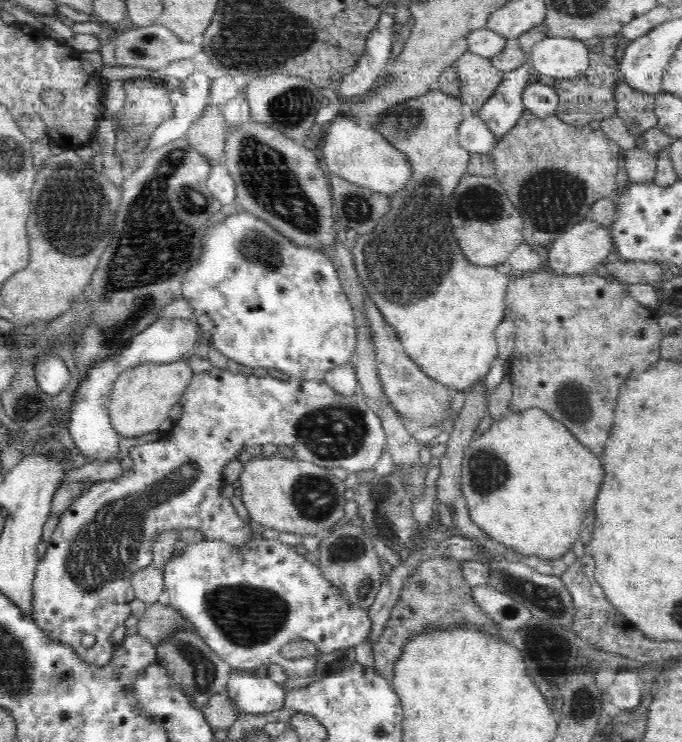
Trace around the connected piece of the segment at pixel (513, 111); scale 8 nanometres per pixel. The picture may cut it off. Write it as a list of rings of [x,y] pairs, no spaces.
[[[530,62],[518,66],[506,74],[500,83],[499,90],[491,96],[477,115],[484,120],[492,134],[496,136],[495,142],[500,140],[509,130],[512,130],[525,111],[522,94],[526,85],[534,78]]]

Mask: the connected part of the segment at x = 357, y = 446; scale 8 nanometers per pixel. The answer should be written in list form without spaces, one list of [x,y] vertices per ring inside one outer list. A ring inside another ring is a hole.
[[[213,367],[210,372],[202,372],[195,374],[186,391],[179,400],[182,405],[182,414],[180,418],[174,421],[174,426],[171,431],[162,435],[162,438],[157,441],[148,442],[142,445],[132,446],[128,448],[130,458],[132,458],[132,468],[123,470],[117,479],[109,481],[95,482],[82,492],[82,496],[78,496],[75,502],[72,502],[69,510],[59,516],[59,522],[52,533],[47,551],[43,559],[37,561],[37,569],[33,577],[33,597],[32,610],[35,623],[41,629],[45,629],[54,641],[63,641],[71,645],[75,649],[80,659],[87,662],[93,668],[105,668],[114,662],[114,654],[117,646],[112,645],[112,632],[118,626],[124,623],[124,620],[130,616],[130,602],[136,600],[136,595],[132,588],[132,576],[136,572],[140,572],[143,568],[153,564],[153,548],[156,539],[160,535],[166,534],[167,531],[181,531],[186,528],[192,528],[194,531],[199,531],[209,542],[225,543],[226,546],[233,547],[237,554],[242,554],[244,550],[252,542],[254,542],[255,534],[250,529],[250,525],[243,521],[236,513],[236,510],[231,504],[231,500],[222,496],[222,470],[224,466],[230,462],[230,458],[237,458],[238,452],[246,446],[264,446],[264,444],[284,444],[290,446],[294,451],[294,458],[300,459],[322,468],[344,468],[347,472],[360,472],[360,470],[372,469],[376,462],[380,460],[384,448],[386,448],[387,438],[386,431],[382,428],[383,421],[380,420],[372,409],[366,405],[366,397],[360,393],[343,394],[337,393],[325,380],[312,379],[296,379],[290,377],[288,380],[280,380],[266,376],[266,378],[256,378],[250,373],[234,373],[230,370]],[[84,634],[93,634],[95,636],[95,644],[92,647],[82,647],[82,636]]]

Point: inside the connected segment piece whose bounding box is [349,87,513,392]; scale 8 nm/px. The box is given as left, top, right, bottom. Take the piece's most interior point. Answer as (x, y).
(449, 332)

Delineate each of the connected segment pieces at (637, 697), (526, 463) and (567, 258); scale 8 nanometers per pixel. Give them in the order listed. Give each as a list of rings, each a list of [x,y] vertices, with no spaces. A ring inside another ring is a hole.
[[[634,668],[618,672],[606,692],[610,694],[612,703],[618,710],[632,710],[637,708],[642,700],[639,676]]]
[[[534,407],[523,409],[520,412],[509,412],[499,421],[492,423],[490,428],[481,437],[478,439],[472,438],[466,447],[461,471],[460,487],[463,488],[462,504],[468,509],[470,519],[477,525],[480,525],[480,528],[488,534],[489,542],[509,552],[520,553],[524,556],[538,556],[544,560],[560,558],[571,550],[574,542],[579,540],[582,520],[584,520],[588,508],[594,504],[596,494],[598,494],[598,488],[600,488],[600,484],[604,480],[602,462],[584,444],[578,442],[578,439],[572,435],[571,429],[566,428],[566,425],[557,421],[547,410]]]
[[[584,219],[573,228],[564,232],[557,240],[554,240],[548,252],[548,265],[552,272],[558,275],[579,275],[593,272],[602,260],[608,257],[615,248],[614,234],[606,225],[599,225],[597,221]]]

